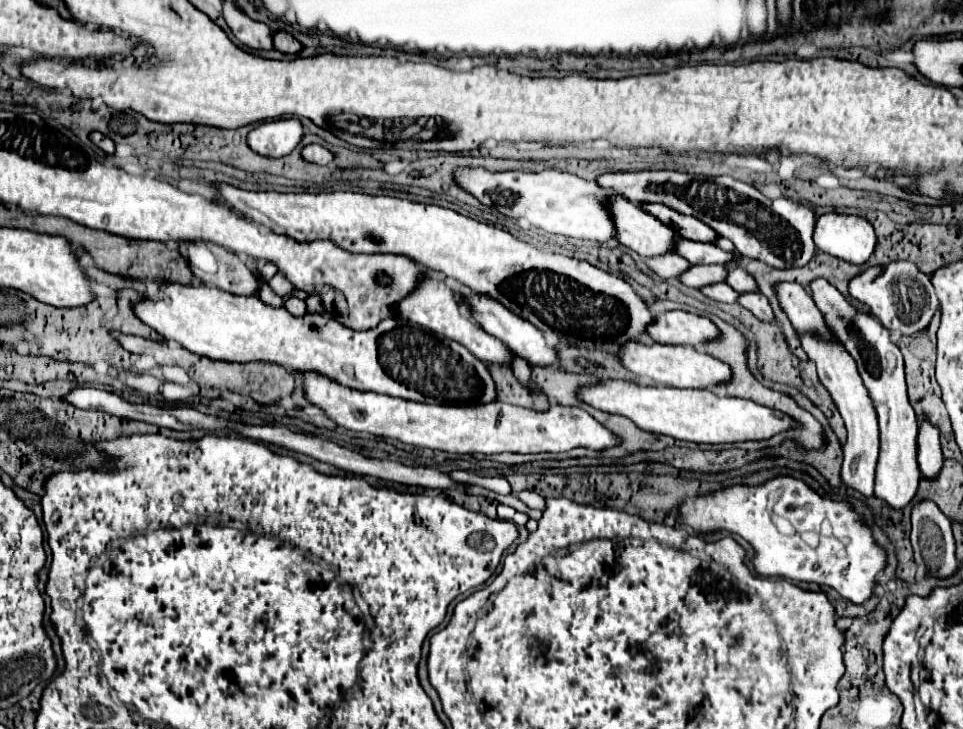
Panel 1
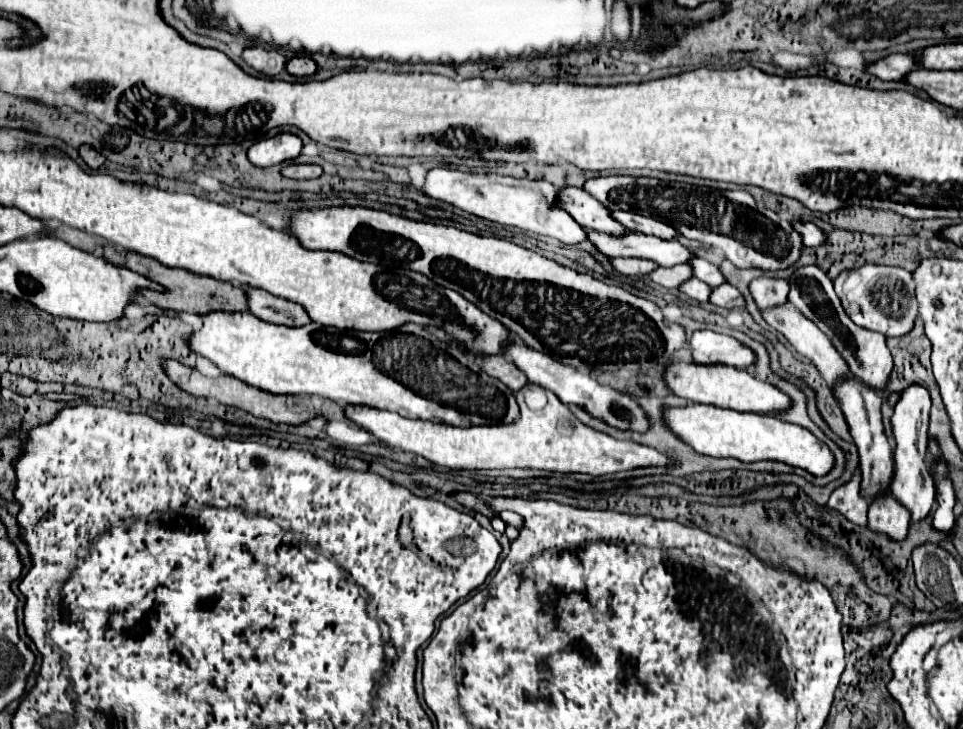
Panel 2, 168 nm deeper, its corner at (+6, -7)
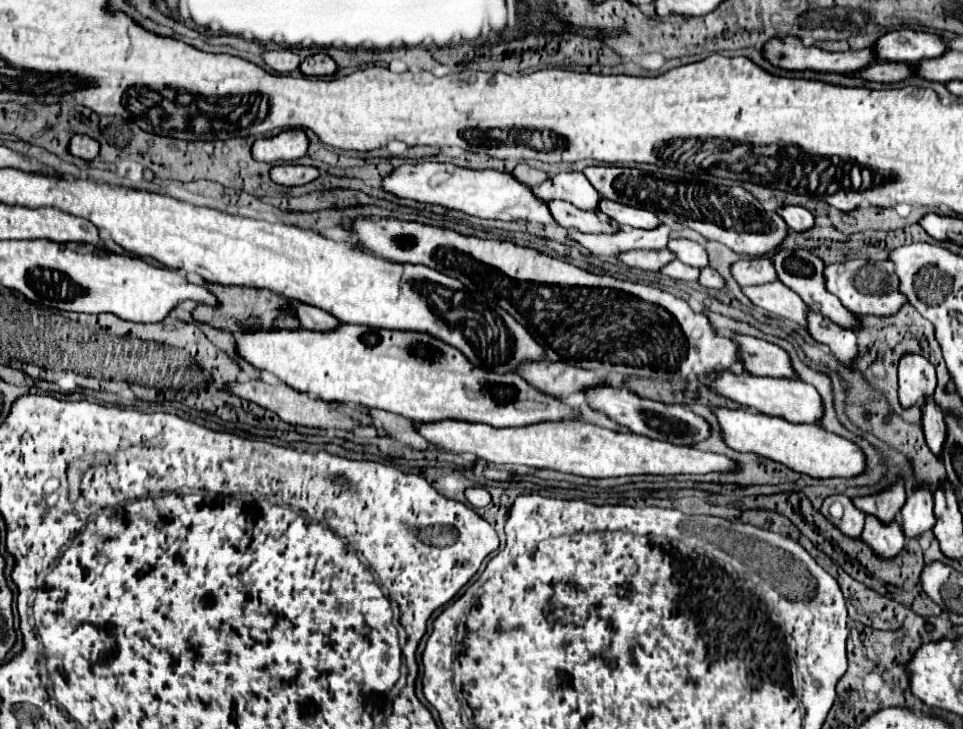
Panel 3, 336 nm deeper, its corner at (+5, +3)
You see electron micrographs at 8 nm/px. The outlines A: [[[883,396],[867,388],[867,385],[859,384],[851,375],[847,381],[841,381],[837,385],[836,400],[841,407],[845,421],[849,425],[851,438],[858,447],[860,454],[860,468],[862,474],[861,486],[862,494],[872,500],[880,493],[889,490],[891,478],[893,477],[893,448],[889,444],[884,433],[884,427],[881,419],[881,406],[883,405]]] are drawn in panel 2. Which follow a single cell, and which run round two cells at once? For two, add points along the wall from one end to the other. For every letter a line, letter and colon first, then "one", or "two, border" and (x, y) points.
A: one

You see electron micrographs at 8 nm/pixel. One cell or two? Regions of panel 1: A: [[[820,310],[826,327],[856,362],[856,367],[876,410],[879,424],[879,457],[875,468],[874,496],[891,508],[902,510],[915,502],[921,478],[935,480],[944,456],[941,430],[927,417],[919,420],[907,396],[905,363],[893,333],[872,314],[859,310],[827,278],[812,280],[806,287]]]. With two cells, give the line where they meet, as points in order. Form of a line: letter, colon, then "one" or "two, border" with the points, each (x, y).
A: two, border (920, 420), (916, 434), (915, 459), (921, 477)

